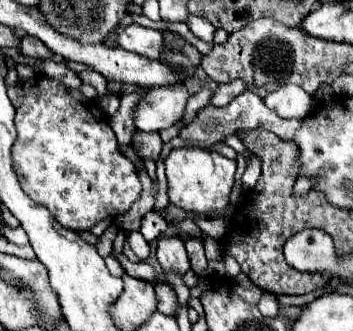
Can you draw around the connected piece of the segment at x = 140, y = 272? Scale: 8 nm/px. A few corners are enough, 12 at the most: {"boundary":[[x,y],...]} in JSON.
{"boundary":[[124,253],[112,255],[130,277],[158,283],[154,269],[146,261],[130,263]]}

